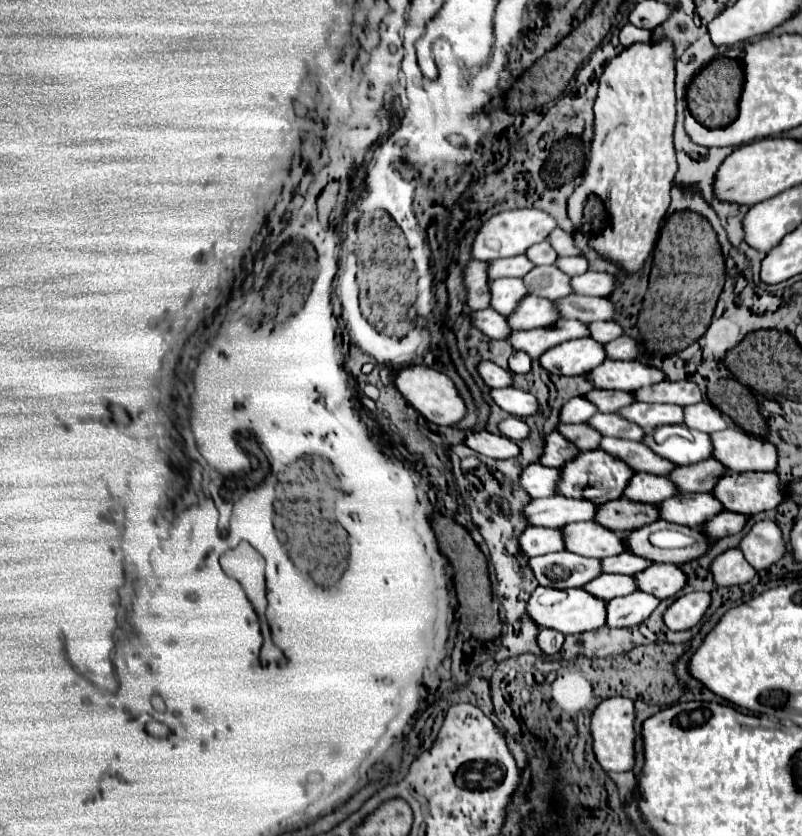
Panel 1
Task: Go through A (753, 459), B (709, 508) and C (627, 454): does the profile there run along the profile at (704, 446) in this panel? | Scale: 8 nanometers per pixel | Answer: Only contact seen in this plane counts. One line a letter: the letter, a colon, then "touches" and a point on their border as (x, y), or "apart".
A: touches (712, 445)
B: apart
C: touches (658, 454)

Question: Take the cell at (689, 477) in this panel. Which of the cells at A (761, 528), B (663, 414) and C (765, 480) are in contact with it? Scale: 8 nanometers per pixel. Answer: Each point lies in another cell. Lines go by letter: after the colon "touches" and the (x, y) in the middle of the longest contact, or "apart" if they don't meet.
A: apart
B: apart
C: touches (717, 482)

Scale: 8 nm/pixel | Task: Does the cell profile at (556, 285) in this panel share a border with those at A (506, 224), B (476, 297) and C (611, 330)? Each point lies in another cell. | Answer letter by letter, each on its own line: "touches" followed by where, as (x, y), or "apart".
A: apart
B: apart
C: apart

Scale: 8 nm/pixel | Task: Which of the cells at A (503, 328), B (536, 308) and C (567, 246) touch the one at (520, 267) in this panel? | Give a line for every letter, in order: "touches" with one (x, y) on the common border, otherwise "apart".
A: apart
B: apart
C: apart

